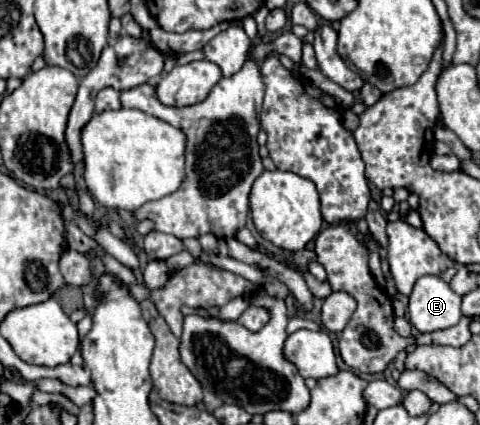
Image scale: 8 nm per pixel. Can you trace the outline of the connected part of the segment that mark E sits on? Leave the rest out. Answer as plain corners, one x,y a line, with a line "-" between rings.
433,275
417,279
409,297
409,321
421,331
439,331
457,325
461,319
461,297
451,287

